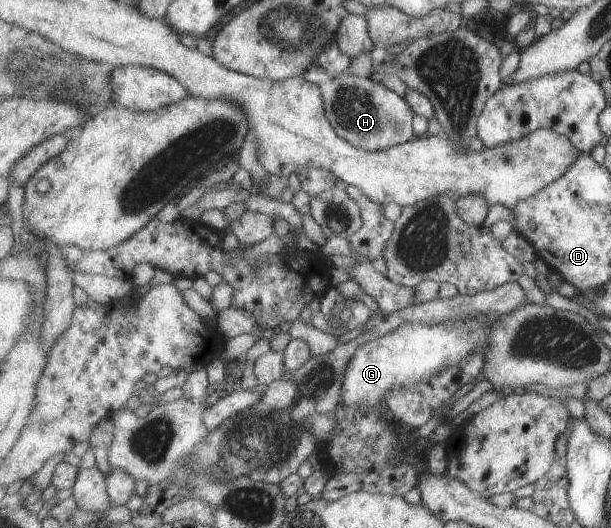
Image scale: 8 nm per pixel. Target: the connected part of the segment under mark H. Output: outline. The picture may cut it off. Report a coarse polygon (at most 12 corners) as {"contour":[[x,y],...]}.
{"contour":[[313,63],[335,131],[356,148],[417,137],[416,111],[371,78]]}

